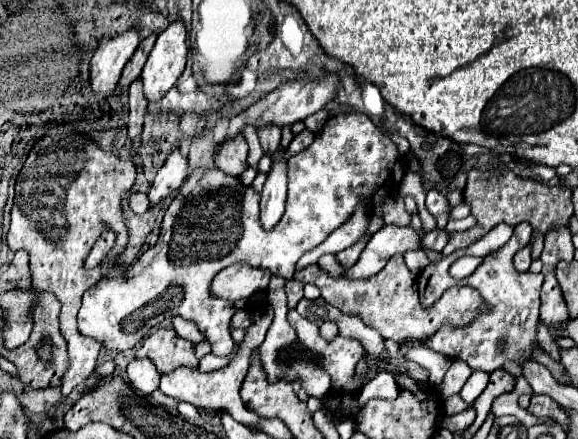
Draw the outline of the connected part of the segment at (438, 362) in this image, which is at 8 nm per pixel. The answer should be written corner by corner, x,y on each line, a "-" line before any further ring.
399,345
399,353
401,353
405,359
415,361
415,363
419,363
421,367
425,367
425,369
429,371
429,381
431,381
433,385
439,385
439,383
443,381
445,371
447,371
449,365
451,365
451,359
447,359
445,355
435,353
435,351
431,351
429,347
423,347
423,345
419,345
419,347

